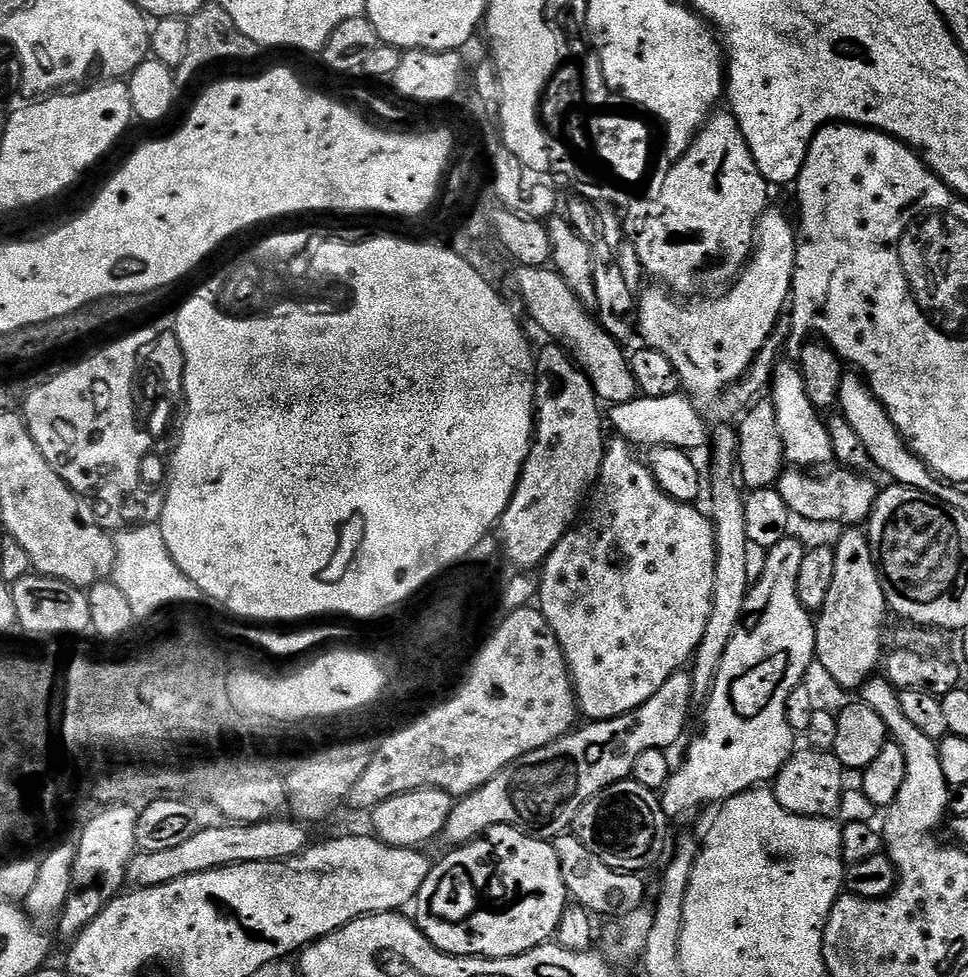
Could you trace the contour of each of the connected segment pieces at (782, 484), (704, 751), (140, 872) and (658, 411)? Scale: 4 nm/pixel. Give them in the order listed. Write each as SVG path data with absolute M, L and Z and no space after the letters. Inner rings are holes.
M841 466L833 467L823 474L813 474L808 470L789 467L780 473L778 490L792 511L793 517L813 520L816 524L840 524L839 526L860 526L872 514L876 505L878 487L871 475L852 472ZM832 471L833 472L828 472ZM824 475L825 476L820 476Z
M792 534L778 542L778 546L767 549L764 569L757 580L755 577L751 581L746 602L742 606L742 618L734 630L734 638L730 638L730 646L726 646L726 654L722 654L718 678L714 678L708 699L703 701L704 725L693 738L684 761L675 765L668 785L662 790L665 816L675 818L687 808L700 808L703 804L716 806L750 788L767 785L775 781L784 763L792 756L794 733L786 718L786 698L790 698L794 689L801 687L803 680L800 679L816 660L814 616L802 606L796 589L798 566L802 566L805 551L806 544L795 540L795 535Z
M269 818L258 824L242 824L239 822L221 822L212 827L200 826L192 838L186 842L173 846L170 850L155 851L153 853L137 851L132 857L128 867L127 883L136 888L149 888L150 886L162 886L166 882L174 882L178 878L186 878L190 874L202 874L215 868L225 868L231 864L242 862L274 862L275 860L289 860L291 856L297 856L304 851L309 843L310 837L303 823L295 819L276 820L280 818Z
M643 394L637 395L635 399L622 401L611 409L612 424L610 420L610 428L612 428L617 437L628 441L633 446L655 446L661 444L662 446L670 446L671 448L683 448L685 450L693 450L692 448L700 448L709 443L710 428L708 432L708 424L704 421L704 416L692 404L693 401L687 395L677 394L675 396L663 396L662 398L654 398L653 396L646 396Z

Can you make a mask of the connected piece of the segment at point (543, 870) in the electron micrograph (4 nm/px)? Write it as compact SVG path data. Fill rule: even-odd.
M499 824L493 828L487 828L484 835L477 836L469 844L464 844L460 848L451 849L439 861L433 863L430 874L426 882L422 882L422 890L416 895L414 901L414 919L416 927L422 930L422 934L439 952L446 953L447 956L474 956L477 958L487 958L490 960L505 960L511 956L520 956L523 952L534 950L539 944L549 943L556 935L556 927L562 918L562 910L570 903L570 897L566 890L566 882L562 882L562 866L558 866L558 854L555 843L541 840L539 836L530 836L519 828L511 828L505 824Z

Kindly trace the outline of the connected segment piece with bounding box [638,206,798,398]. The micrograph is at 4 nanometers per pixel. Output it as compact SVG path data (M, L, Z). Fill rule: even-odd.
M769 206L760 216L756 229L754 251L743 272L736 277L731 288L715 298L700 298L696 304L679 304L663 287L652 286L638 296L638 336L649 348L658 350L674 362L674 370L678 374L683 391L689 397L716 396L719 397L725 388L729 388L743 376L748 375L748 367L754 362L758 350L768 341L769 336L781 323L786 305L792 295L792 279L796 269L797 229L788 221L788 216L782 209Z

